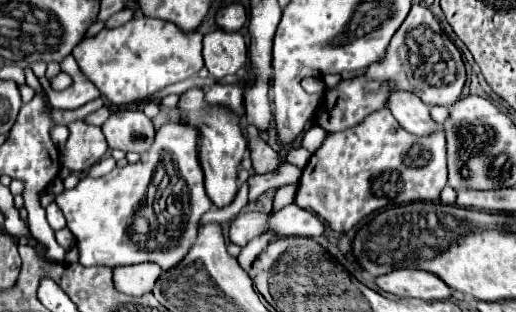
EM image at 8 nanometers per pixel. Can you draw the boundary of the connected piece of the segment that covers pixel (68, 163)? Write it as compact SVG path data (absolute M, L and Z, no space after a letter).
M85 119L67 125L69 139L61 151L61 165L71 171L85 171L107 155L107 141L99 127L85 123Z

